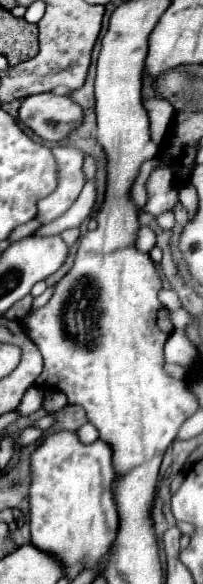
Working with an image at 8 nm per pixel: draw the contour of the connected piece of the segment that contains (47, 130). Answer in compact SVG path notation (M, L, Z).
M54 92L28 96L20 106L20 122L46 142L62 142L84 118L82 108L70 96Z

